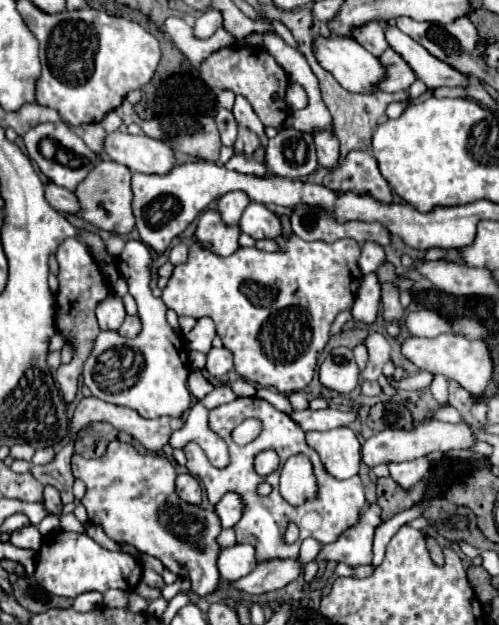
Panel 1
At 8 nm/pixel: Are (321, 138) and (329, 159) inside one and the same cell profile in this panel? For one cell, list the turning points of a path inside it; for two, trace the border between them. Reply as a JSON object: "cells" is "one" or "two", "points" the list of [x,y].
{"cells":"one","points":[[330,158]]}

